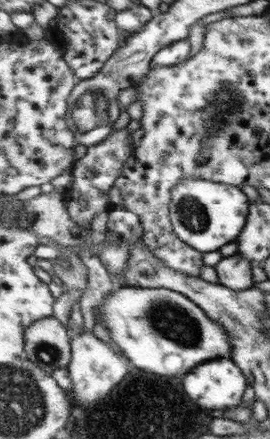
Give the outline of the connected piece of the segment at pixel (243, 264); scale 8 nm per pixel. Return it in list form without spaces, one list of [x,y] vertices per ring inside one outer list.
[[[242,254],[222,260],[215,266],[220,282],[238,292],[254,288],[253,262]]]

